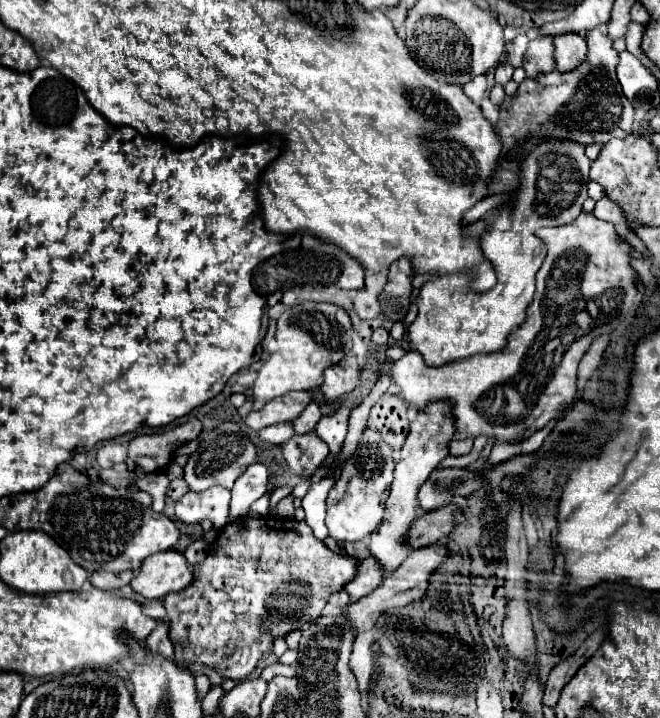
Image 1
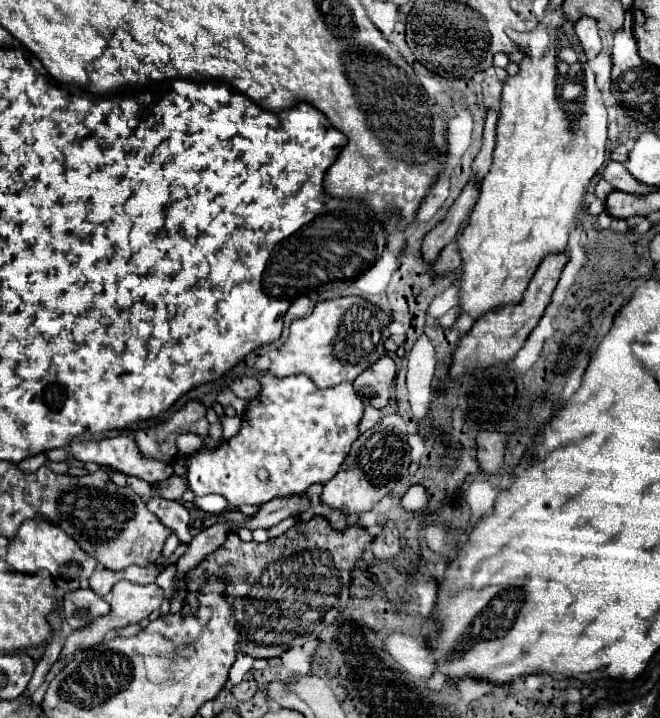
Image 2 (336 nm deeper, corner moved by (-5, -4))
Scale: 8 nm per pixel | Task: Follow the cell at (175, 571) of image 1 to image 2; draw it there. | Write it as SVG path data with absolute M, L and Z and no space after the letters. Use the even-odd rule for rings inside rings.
M117 582L107 598L111 602L111 614L107 614L107 618L99 618L99 622L93 622L87 630L77 630L73 632L65 646L63 646L63 656L69 656L71 652L75 652L79 646L93 646L97 642L103 640L103 636L119 626L127 626L127 624L135 624L135 622L141 622L145 618L149 618L151 612L159 610L161 604L163 604L163 596L155 596L153 594L153 584L135 584L135 582Z

